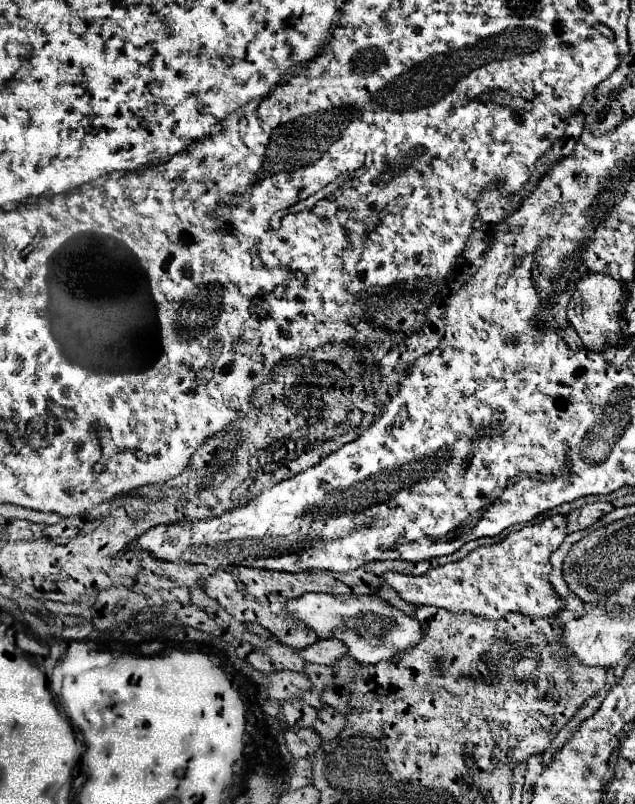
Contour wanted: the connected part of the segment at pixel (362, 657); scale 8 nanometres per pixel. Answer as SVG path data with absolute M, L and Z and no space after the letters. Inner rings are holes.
M304 593L302 597L290 599L284 609L292 619L302 621L310 631L318 635L318 639L338 639L348 647L348 655L356 659L358 663L378 663L388 657L396 657L400 649L408 649L408 645L416 643L416 637L420 637L420 623L412 617L406 615L382 599L374 595L364 595L364 597L340 597L340 595L328 595L328 593Z

